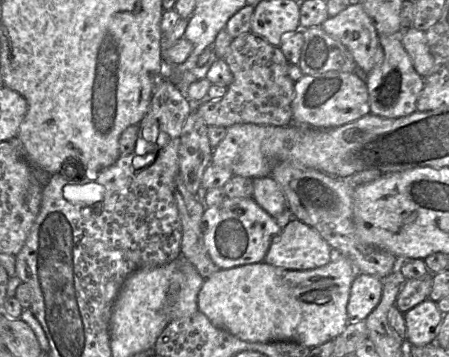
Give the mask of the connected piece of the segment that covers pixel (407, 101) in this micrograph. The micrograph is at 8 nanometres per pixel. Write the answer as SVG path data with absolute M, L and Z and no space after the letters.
M401 34L379 36L378 59L367 74L370 114L383 118L400 118L417 111L417 101L425 86L401 42Z

